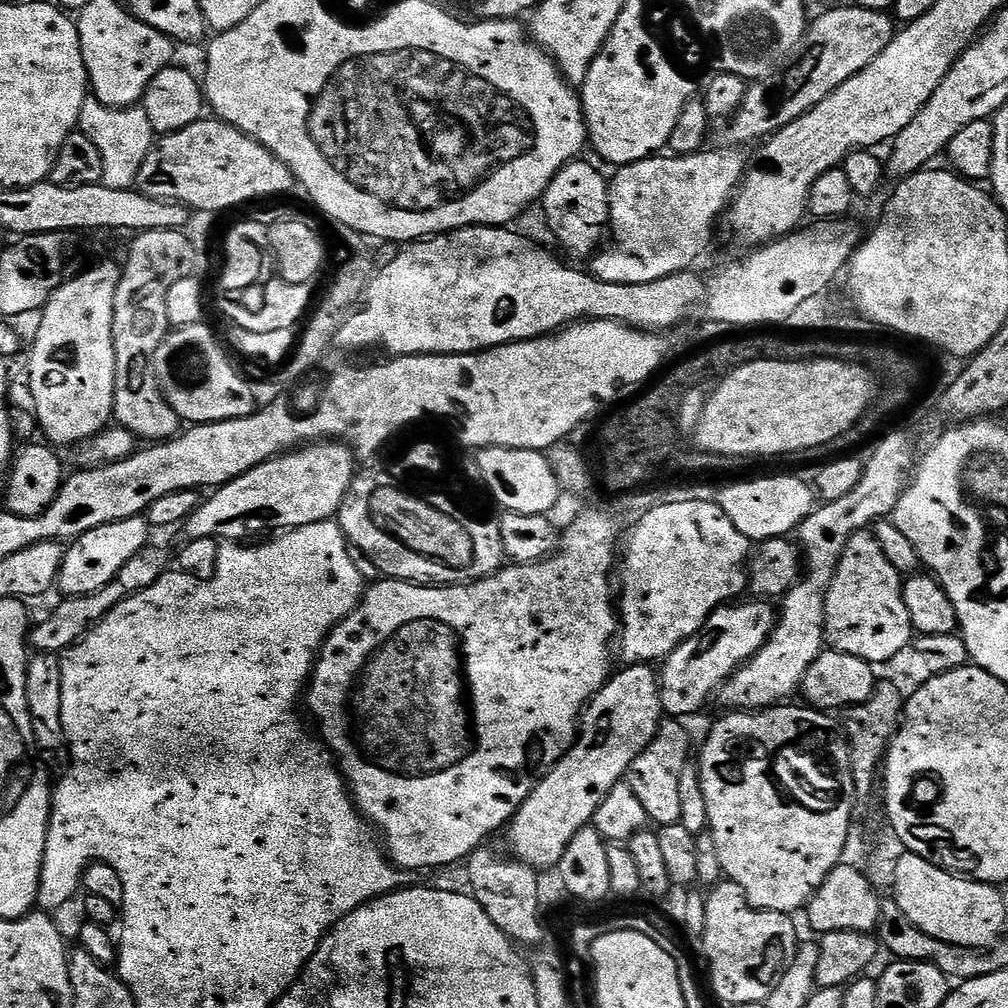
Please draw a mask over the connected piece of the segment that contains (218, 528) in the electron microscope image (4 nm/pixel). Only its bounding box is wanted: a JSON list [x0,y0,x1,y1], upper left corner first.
[183,442,354,542]

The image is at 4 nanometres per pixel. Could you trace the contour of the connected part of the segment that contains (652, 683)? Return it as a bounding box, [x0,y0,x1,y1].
[507,663,662,869]

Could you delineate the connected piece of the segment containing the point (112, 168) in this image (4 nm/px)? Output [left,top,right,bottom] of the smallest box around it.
[78,98,154,190]

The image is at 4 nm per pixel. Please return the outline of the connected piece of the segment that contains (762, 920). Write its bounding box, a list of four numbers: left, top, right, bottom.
[702,878,798,1005]

